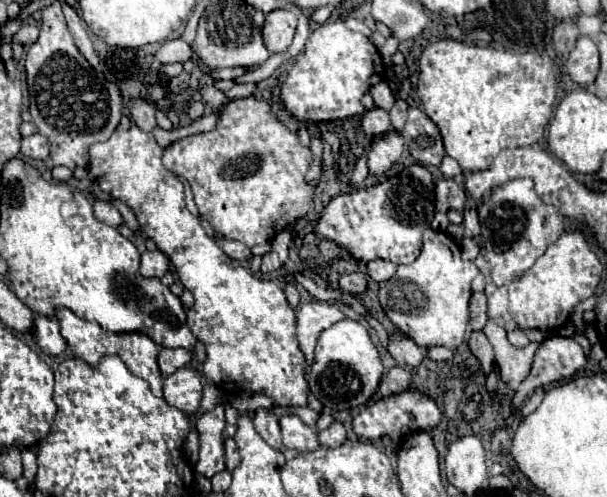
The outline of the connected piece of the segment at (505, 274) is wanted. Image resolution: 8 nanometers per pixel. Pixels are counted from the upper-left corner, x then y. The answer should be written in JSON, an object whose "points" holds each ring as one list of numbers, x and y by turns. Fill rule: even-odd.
{"points":[[513,179,503,187,495,187,479,209,481,221,481,249,485,255,477,259,477,267,483,271,487,285,485,295,489,299,489,319,505,327,507,331,519,329,507,311,507,287,513,277,527,271,545,249,559,239,565,231,565,217,557,207,551,207,539,199,531,179]]}

